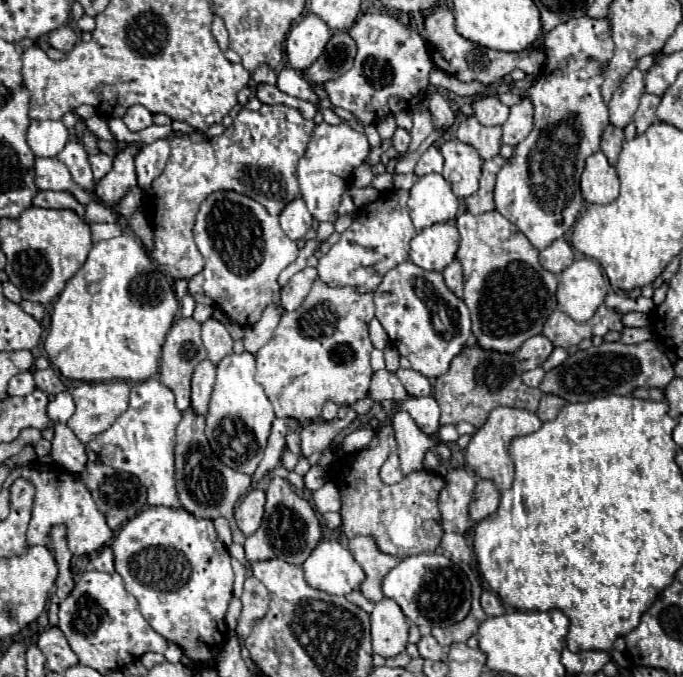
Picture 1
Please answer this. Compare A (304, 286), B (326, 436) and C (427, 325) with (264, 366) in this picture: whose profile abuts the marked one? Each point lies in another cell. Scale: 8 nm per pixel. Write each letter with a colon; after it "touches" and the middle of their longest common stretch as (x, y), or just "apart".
A: touches (304, 297)
B: touches (310, 421)
C: touches (374, 304)

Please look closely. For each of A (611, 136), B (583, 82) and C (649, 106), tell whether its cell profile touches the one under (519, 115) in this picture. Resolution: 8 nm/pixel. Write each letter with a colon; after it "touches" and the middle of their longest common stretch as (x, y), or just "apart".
A: apart
B: touches (531, 120)
C: apart

